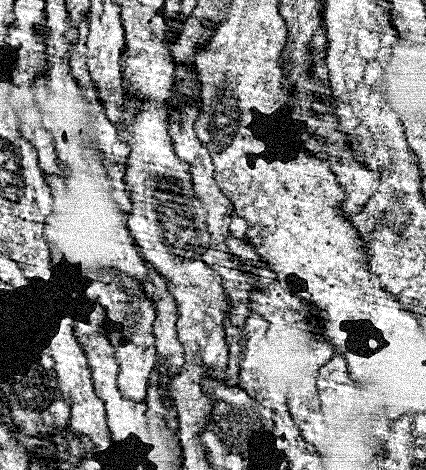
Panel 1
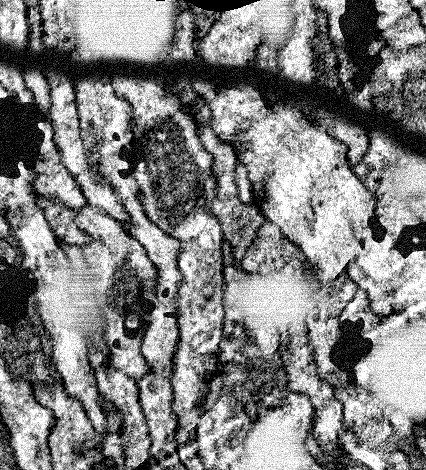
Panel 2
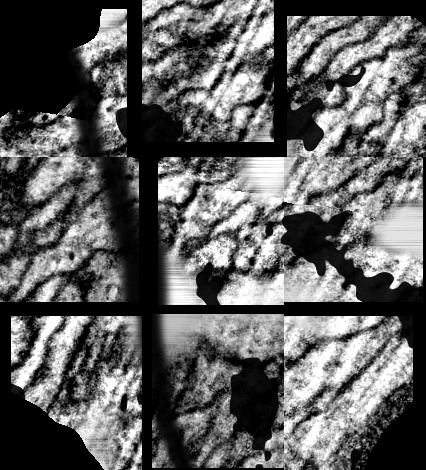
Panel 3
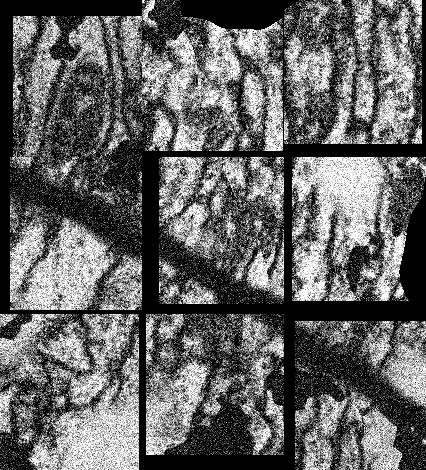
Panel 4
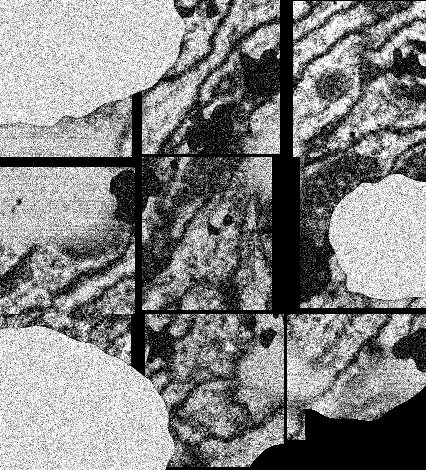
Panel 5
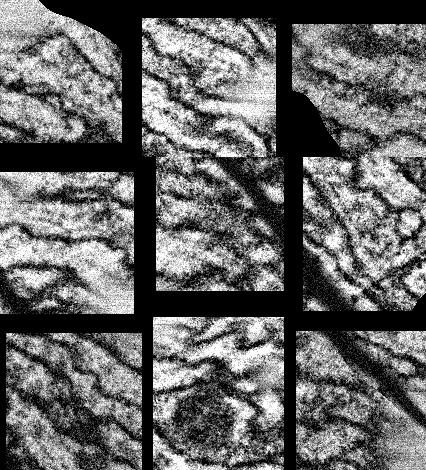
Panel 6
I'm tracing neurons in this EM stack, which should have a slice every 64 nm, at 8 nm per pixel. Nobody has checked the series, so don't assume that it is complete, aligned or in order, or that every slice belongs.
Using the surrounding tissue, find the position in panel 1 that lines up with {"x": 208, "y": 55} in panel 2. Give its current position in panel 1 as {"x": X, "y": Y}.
{"x": 226, "y": 47}

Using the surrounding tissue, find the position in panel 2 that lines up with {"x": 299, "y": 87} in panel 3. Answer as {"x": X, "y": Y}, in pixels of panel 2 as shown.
{"x": 144, "y": 417}

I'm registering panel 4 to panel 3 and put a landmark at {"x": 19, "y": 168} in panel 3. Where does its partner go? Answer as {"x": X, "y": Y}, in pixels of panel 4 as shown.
{"x": 387, "y": 214}

